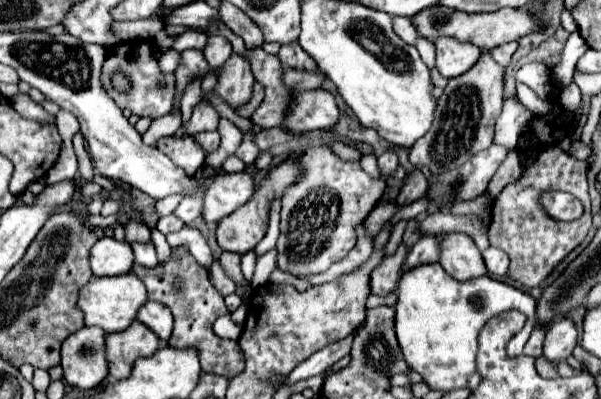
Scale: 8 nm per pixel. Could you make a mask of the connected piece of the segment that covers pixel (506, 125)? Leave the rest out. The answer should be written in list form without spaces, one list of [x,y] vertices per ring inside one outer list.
[[[507,98],[503,102],[503,112],[501,112],[497,126],[495,126],[495,140],[493,142],[515,148],[517,140],[525,134],[531,120],[533,120],[531,110],[527,110],[517,98]]]

